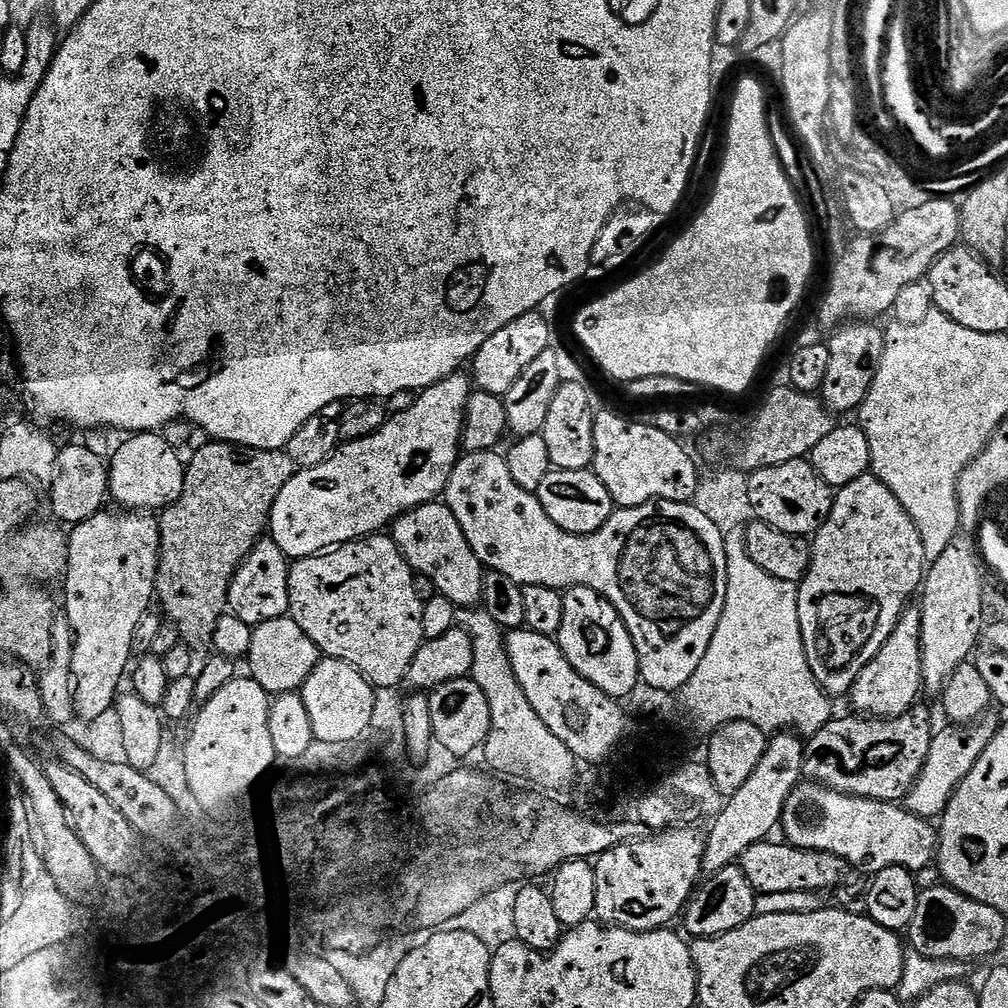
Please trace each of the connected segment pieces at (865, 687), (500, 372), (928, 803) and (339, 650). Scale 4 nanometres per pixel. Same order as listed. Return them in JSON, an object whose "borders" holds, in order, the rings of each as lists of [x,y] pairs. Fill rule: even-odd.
{"borders":[[[[909,606],[894,626],[890,638],[874,654],[874,658],[858,674],[850,693],[850,701],[861,717],[873,720],[894,720],[907,714],[922,696],[922,622],[919,607]]],[[[537,310],[522,314],[522,318],[514,318],[514,322],[502,326],[498,334],[482,342],[482,346],[473,354],[470,361],[470,379],[479,391],[504,397],[514,386],[514,382],[522,378],[522,370],[526,370],[526,366],[530,366],[530,362],[534,362],[538,354],[553,347],[552,328],[542,313],[543,311]]],[[[992,714],[985,715],[979,722],[963,726],[947,726],[935,733],[930,742],[930,750],[926,755],[925,765],[921,773],[913,782],[912,789],[906,797],[906,807],[915,816],[920,816],[929,822],[943,816],[944,809],[948,807],[948,801],[956,793],[956,788],[974,770],[974,762],[982,758],[982,750],[990,746],[998,727],[998,720]]],[[[373,534],[351,544],[337,546],[319,556],[292,560],[288,570],[288,611],[302,626],[306,638],[320,647],[325,657],[341,660],[361,672],[373,688],[396,688],[404,684],[404,675],[414,662],[414,654],[424,645],[422,610],[424,601],[414,591],[416,576],[388,534]]]]}

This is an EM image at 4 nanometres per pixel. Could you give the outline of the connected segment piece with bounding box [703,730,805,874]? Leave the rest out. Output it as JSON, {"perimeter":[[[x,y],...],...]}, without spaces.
{"perimeter":[[[791,730],[777,732],[769,739],[766,750],[758,762],[758,766],[754,766],[750,778],[746,782],[742,782],[742,787],[735,794],[723,801],[720,813],[711,821],[712,829],[706,832],[704,846],[703,871],[705,873],[711,874],[723,868],[733,867],[739,861],[741,854],[750,850],[750,846],[767,841],[771,837],[768,835],[774,830],[777,831],[780,816],[784,812],[790,794],[802,783],[804,747],[805,741]]]}

